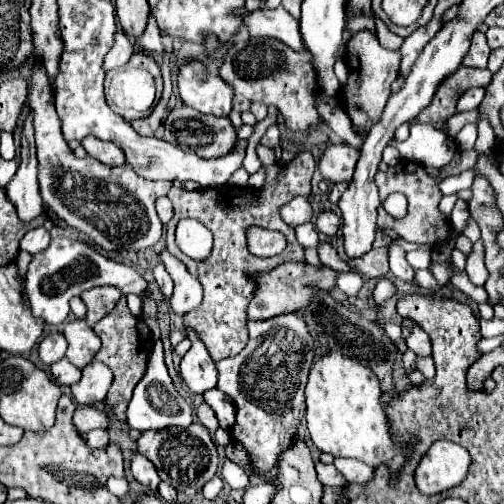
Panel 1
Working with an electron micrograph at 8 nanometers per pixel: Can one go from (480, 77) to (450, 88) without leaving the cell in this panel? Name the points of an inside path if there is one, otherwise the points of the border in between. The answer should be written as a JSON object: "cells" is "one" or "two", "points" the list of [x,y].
{"cells":"one","points":[[463,79]]}

